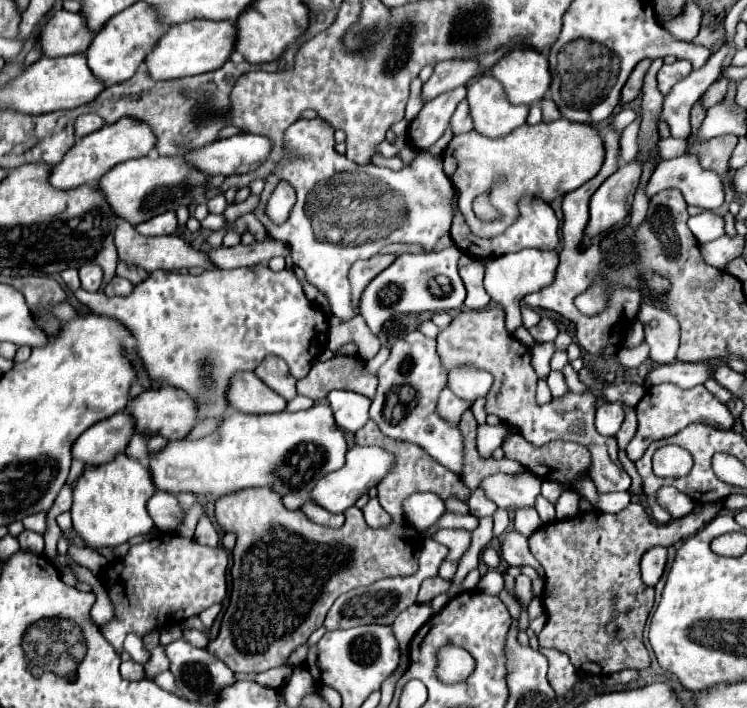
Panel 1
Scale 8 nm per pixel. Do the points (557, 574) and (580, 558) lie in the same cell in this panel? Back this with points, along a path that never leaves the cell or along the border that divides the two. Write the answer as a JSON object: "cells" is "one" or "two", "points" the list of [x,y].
{"cells":"one","points":[[580,570]]}

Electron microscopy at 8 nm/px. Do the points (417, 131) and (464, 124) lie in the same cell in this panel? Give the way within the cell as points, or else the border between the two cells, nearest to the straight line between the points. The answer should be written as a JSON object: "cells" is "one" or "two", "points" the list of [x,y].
{"cells":"two","points":[[449,125],[450,120],[452,119],[452,116],[454,115],[456,108],[458,107],[458,104],[465,99]]}

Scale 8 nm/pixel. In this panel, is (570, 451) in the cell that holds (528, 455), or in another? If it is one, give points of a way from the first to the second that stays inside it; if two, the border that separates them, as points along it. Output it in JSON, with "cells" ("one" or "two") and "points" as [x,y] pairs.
{"cells":"one","points":[[549,458]]}

